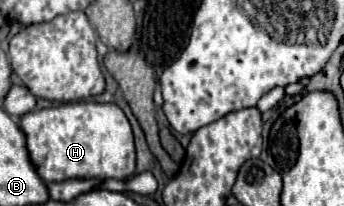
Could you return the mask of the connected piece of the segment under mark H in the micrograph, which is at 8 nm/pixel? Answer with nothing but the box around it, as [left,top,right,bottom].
[20,101,136,181]

